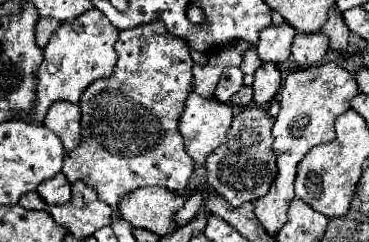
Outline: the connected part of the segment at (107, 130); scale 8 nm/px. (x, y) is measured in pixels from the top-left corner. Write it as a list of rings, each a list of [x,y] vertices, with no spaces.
[[[157,21],[151,25],[139,25],[139,29],[121,31],[119,41],[115,43],[115,51],[119,61],[113,75],[91,83],[91,87],[81,95],[79,107],[83,113],[83,141],[77,149],[65,155],[63,173],[71,183],[83,181],[97,189],[99,199],[109,207],[117,207],[119,197],[149,185],[159,185],[169,191],[183,193],[195,165],[191,157],[187,157],[183,137],[177,129],[177,121],[185,109],[185,99],[193,85],[193,59],[189,55],[189,45],[183,39],[173,37],[165,25]]]

